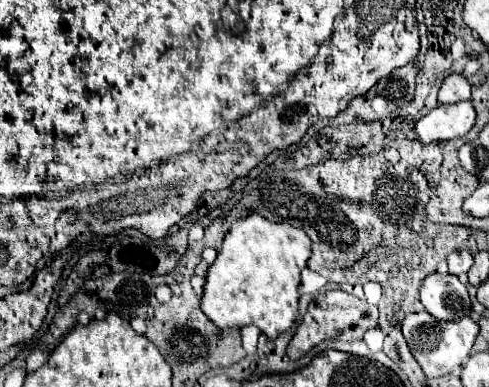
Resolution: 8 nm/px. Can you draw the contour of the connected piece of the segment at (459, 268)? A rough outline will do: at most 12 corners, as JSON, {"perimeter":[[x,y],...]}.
{"perimeter":[[453,251],[447,257],[451,275],[467,273],[473,265],[469,251]]}

